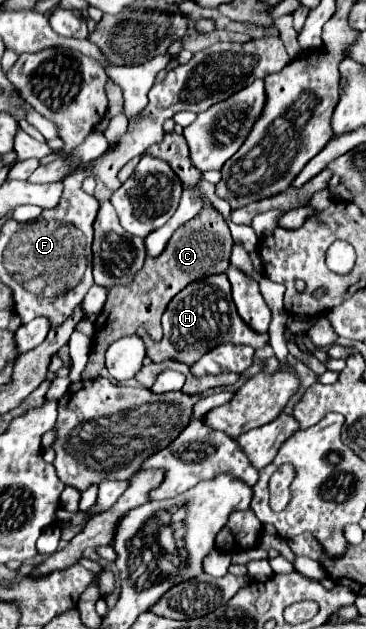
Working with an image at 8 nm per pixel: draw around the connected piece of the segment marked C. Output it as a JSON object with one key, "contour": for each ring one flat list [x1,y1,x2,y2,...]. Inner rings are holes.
{"contour":[[204,207,198,217,188,221,184,227,180,227,172,235,172,239,166,245,166,249,162,251,162,255,158,255,154,259,150,257,144,261,144,269,140,269,136,273,136,277,130,285,112,287,108,293,108,301,106,301,98,321,94,323,94,329,96,329,94,343,92,343,90,359,82,373,82,379,98,377,100,371,104,369,104,353,110,347,110,343,120,337,132,335,138,327,144,327,154,341,160,341,162,339,160,317,162,317,168,301,180,289,184,289,188,283,198,281,200,277,224,273,230,265,232,245,234,245,234,241,232,241,232,235,230,235,230,229,228,229,228,223,224,221,224,217,220,217,220,213,216,213,214,209]]}

